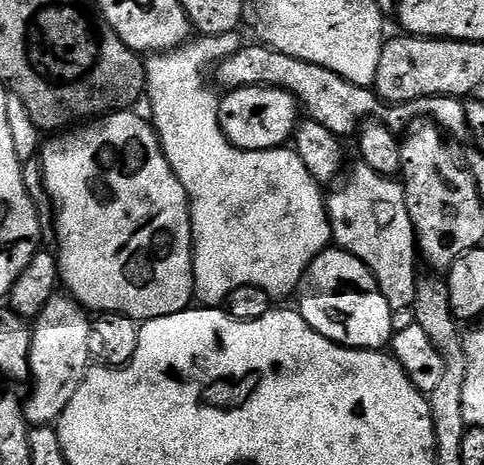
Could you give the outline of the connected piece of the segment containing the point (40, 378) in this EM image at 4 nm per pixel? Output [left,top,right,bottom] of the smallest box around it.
[24,293,91,428]

